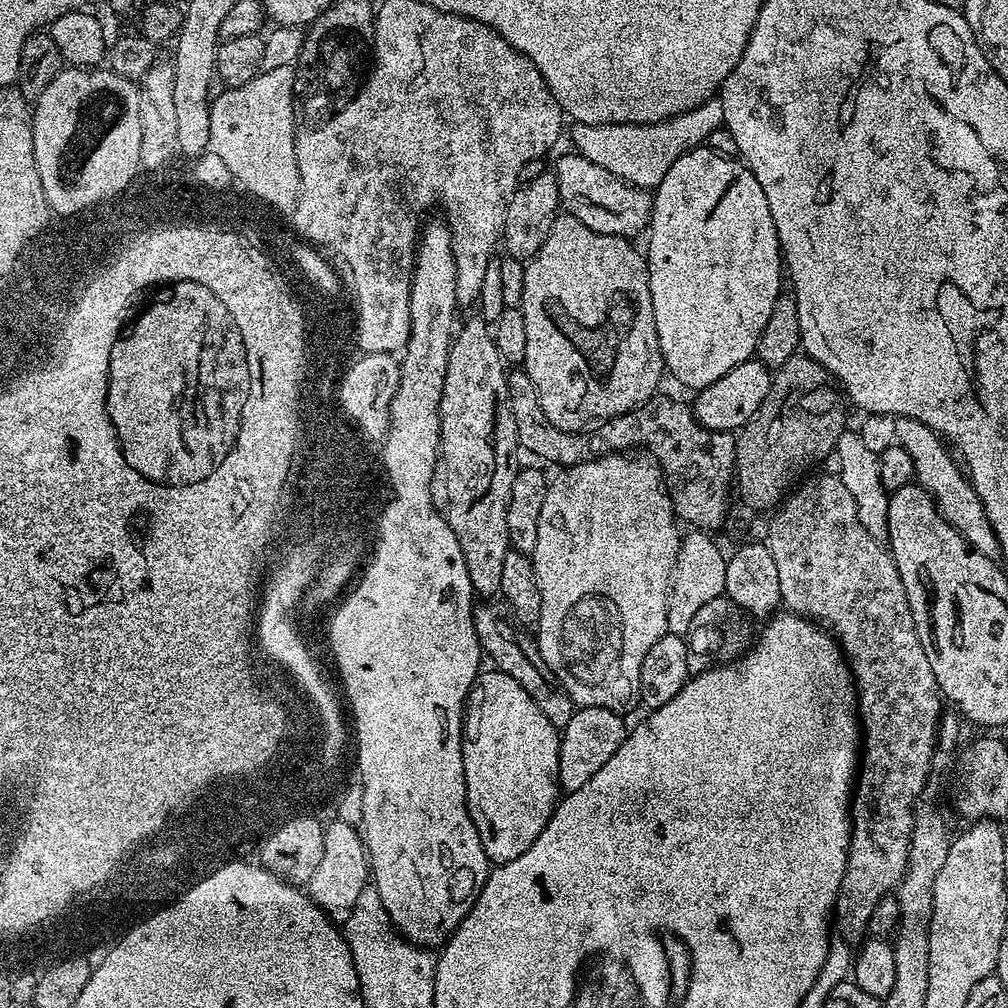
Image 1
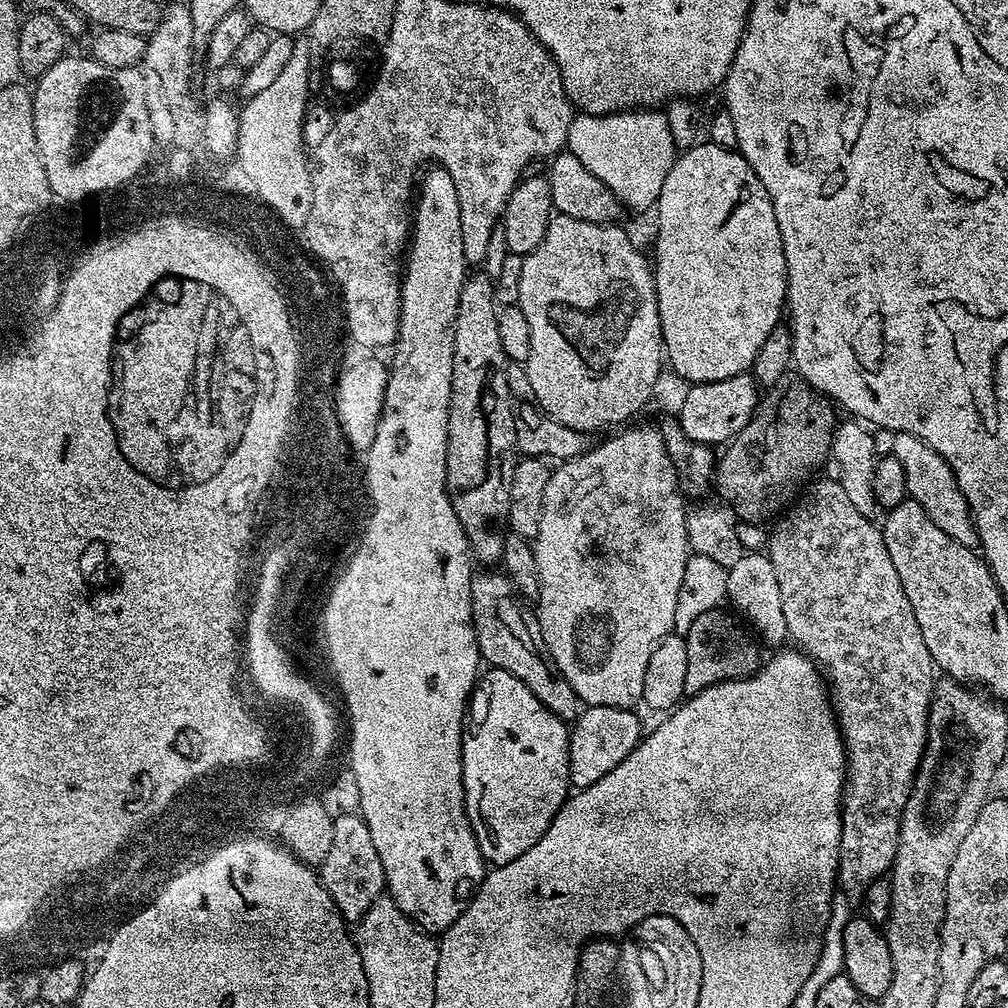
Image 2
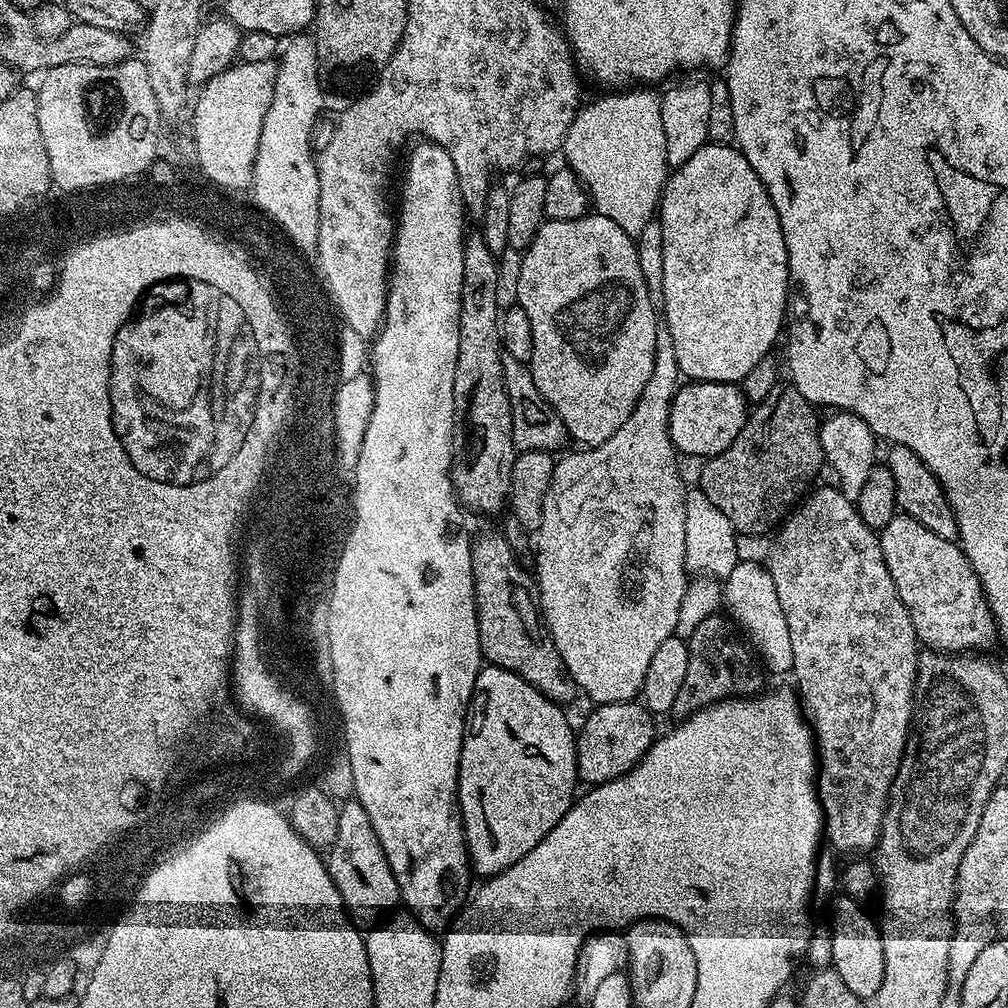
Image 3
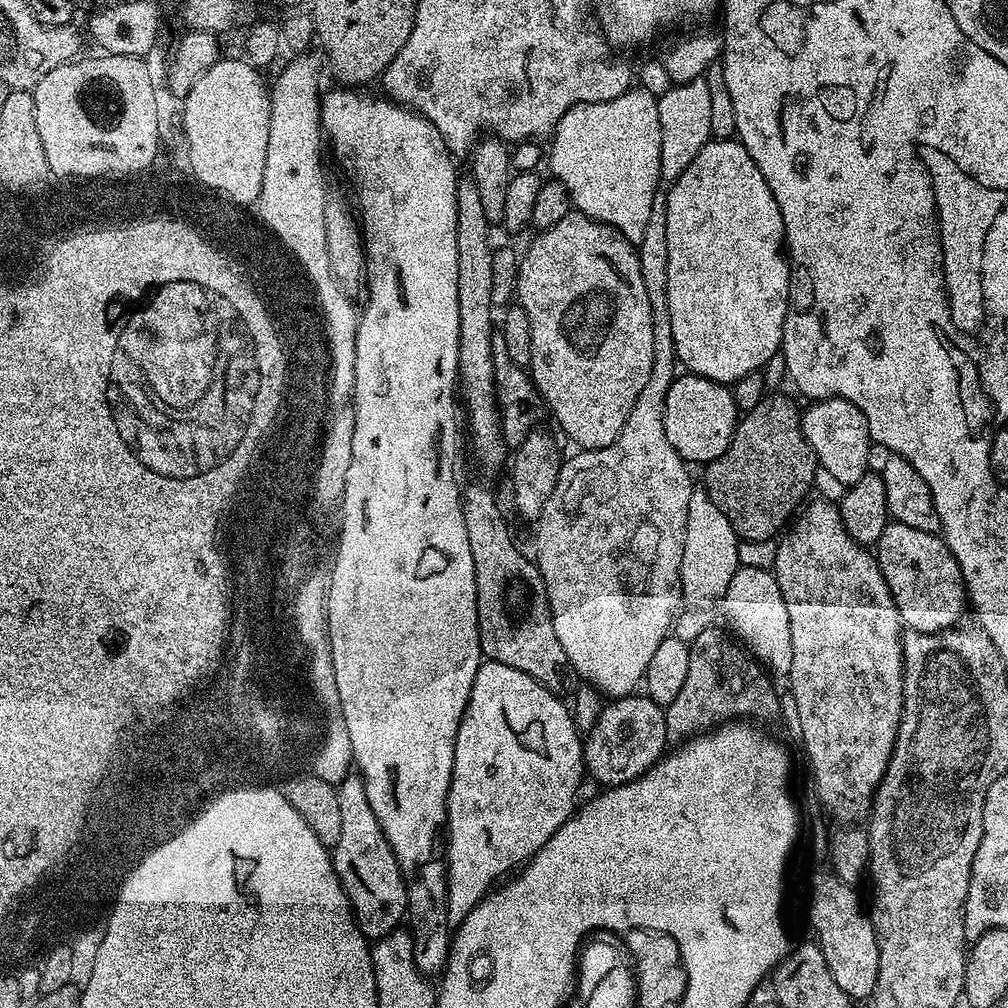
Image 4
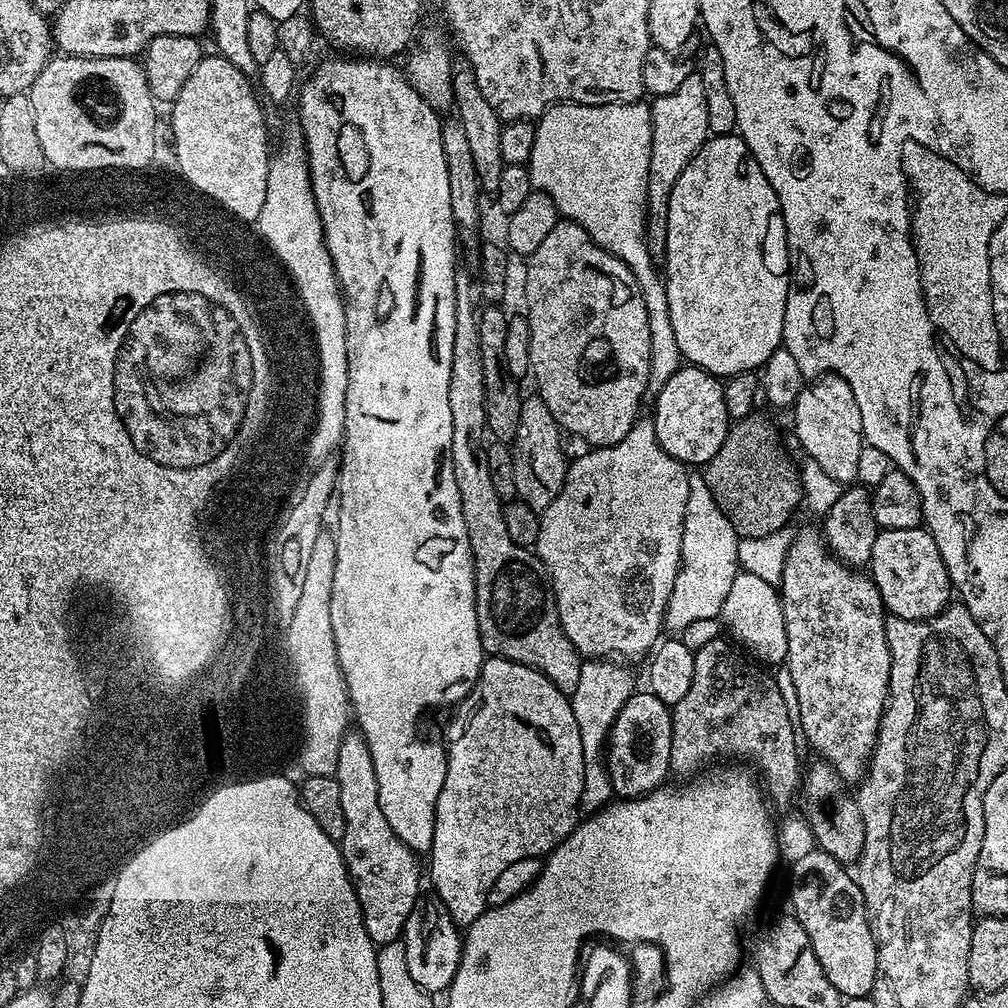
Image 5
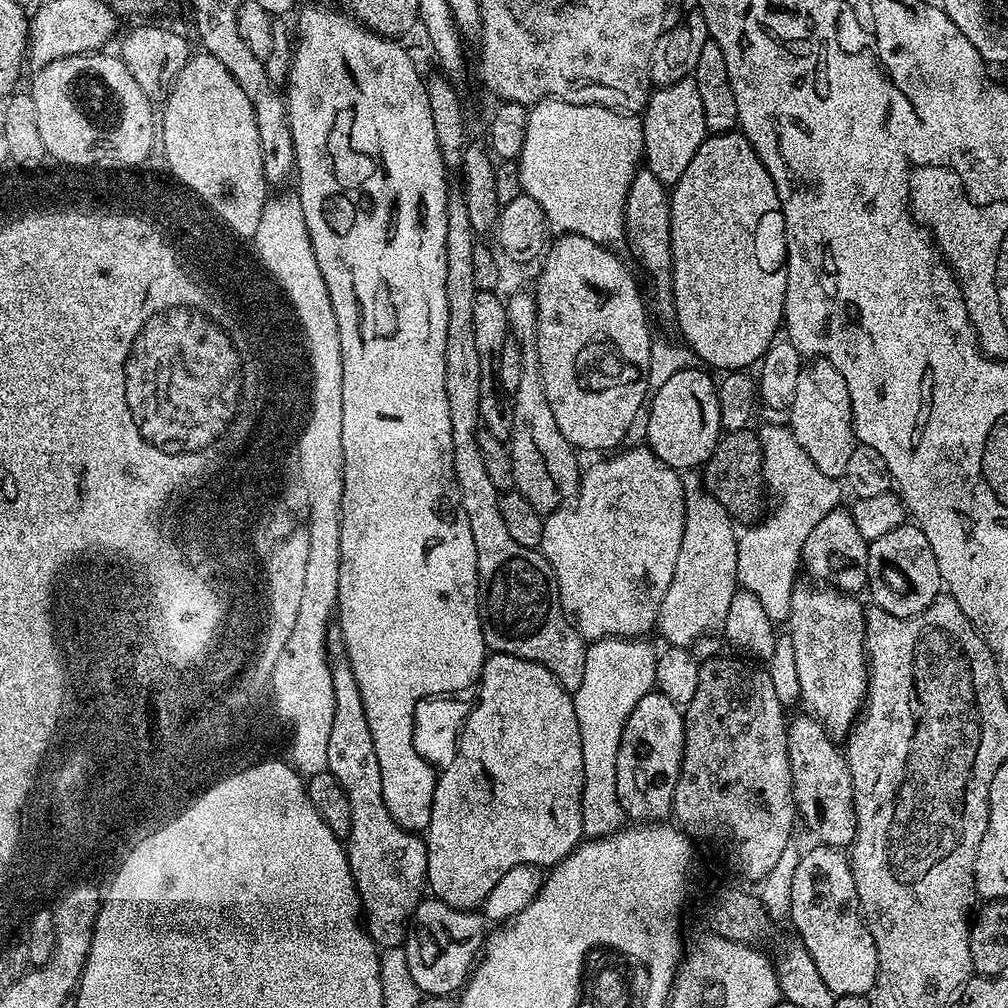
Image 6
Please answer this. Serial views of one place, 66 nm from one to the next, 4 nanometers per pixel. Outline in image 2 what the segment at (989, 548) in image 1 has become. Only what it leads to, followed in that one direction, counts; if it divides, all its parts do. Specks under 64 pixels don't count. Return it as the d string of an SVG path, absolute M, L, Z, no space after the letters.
M898 432L894 438L892 455L898 458L898 462L902 462L902 470L906 470L908 496L914 502L918 502L922 510L926 510L930 522L934 522L938 530L950 534L950 538L954 538L959 544L975 545L978 537L976 524L972 520L972 511L954 478L954 470L942 458L942 454L938 454L938 450L922 442L922 438L914 434Z

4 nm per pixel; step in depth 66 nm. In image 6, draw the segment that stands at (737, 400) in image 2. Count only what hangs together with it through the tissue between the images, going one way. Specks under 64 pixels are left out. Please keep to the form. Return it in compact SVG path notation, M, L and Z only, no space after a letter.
M693 366L678 370L678 374L673 374L663 386L651 393L650 403L646 408L646 416L648 412L647 447L651 448L653 454L658 458L662 458L662 462L666 462L666 466L677 470L699 469L707 464L722 439L720 415L718 414L718 394L716 393L717 381L711 380L707 376L709 373L703 367L700 367L701 369L699 367Z

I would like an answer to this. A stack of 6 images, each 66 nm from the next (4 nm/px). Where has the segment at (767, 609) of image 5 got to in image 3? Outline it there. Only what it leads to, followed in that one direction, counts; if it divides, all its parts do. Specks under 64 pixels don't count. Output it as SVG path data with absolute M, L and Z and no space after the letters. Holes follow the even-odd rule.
M739 561L734 570L722 584L722 602L737 625L752 636L755 651L761 654L761 661L767 671L782 674L789 673L793 666L794 652L791 649L789 626L782 613L781 602L774 587L773 576L763 563ZM728 608L728 609L727 609ZM743 627L743 628L742 628ZM759 651L759 652L758 652Z

